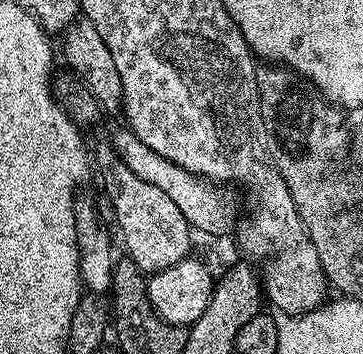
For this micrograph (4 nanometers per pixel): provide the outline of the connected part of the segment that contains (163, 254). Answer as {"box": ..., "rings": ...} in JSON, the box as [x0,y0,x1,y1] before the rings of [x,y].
{"box":[93,139,193,275],"rings":[[[103,139],[93,149],[93,165],[99,168],[99,177],[103,180],[103,189],[111,200],[111,209],[115,212],[115,221],[119,224],[119,233],[123,236],[123,245],[127,248],[126,256],[144,275],[157,271],[165,271],[165,267],[173,267],[177,263],[188,260],[191,249],[193,230],[188,225],[185,215],[160,191],[153,183],[145,183],[145,179],[137,179],[129,167],[119,158],[110,140]]]}

